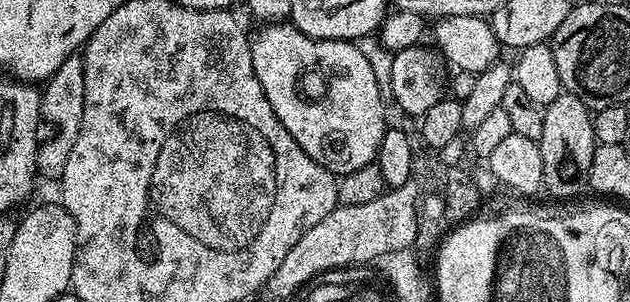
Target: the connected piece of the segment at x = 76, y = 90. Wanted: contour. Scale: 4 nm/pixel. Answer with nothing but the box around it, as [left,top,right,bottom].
[36,56,84,179]

